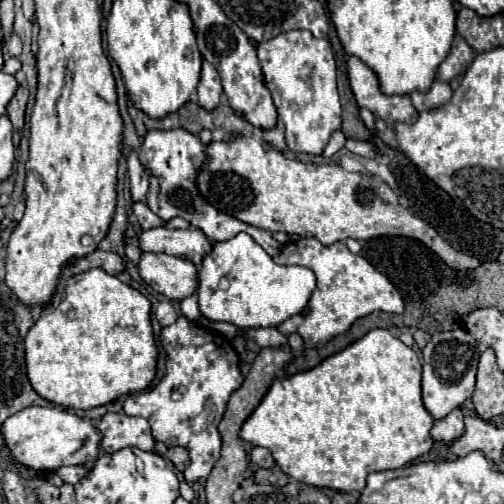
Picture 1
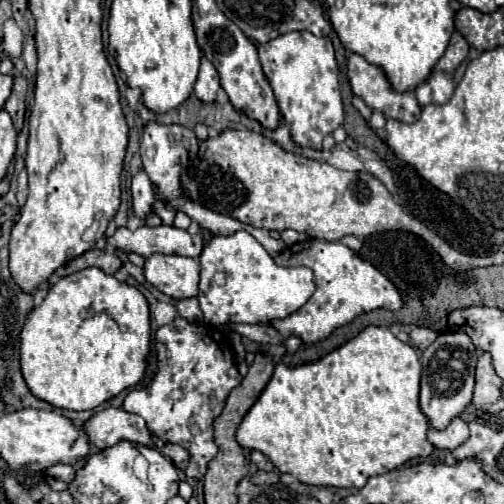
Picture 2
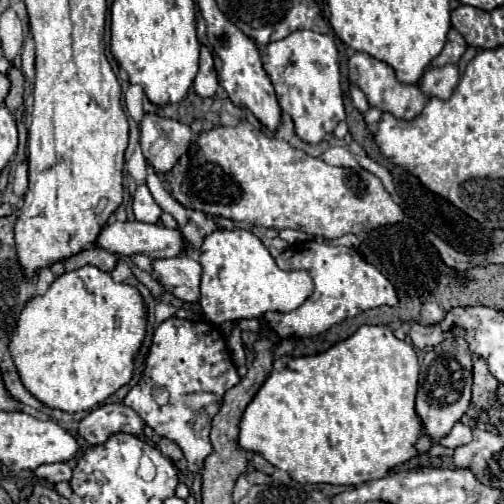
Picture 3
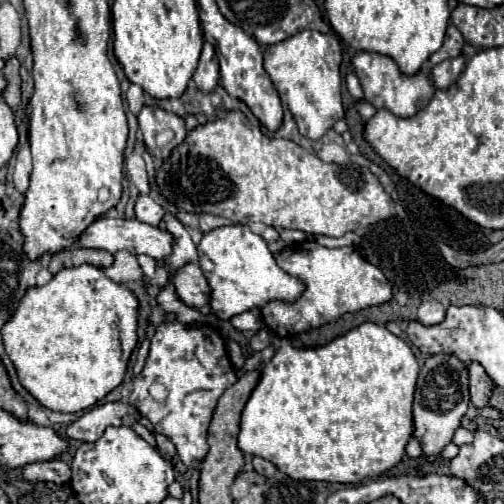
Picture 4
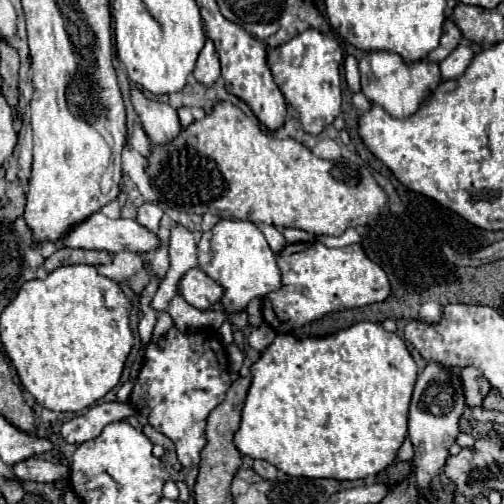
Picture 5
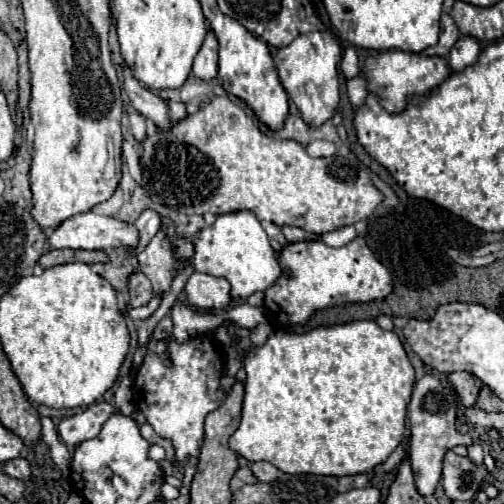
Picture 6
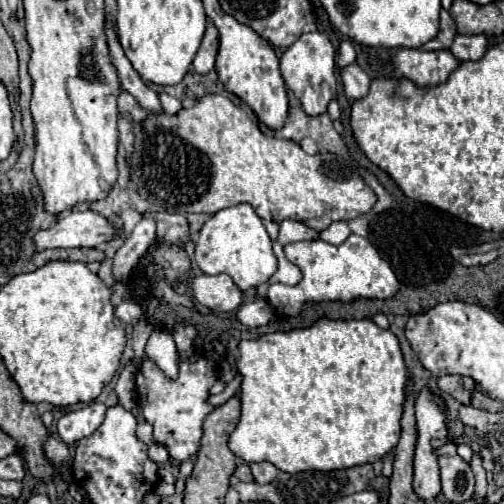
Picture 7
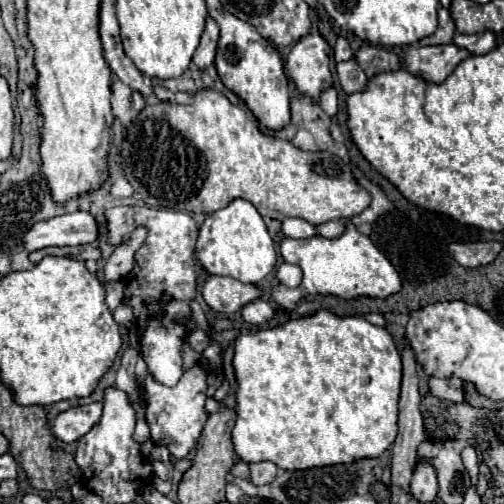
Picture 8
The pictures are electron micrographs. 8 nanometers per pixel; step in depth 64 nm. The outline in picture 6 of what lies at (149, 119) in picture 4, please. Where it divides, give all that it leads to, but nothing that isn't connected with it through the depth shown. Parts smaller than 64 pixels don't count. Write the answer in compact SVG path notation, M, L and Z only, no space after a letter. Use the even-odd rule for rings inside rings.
M122 62L122 72L124 72L124 90L130 98L130 102L134 104L134 108L146 116L152 118L156 122L158 128L170 128L172 120L168 116L168 106L164 104L162 98L158 98L152 90L144 88L130 72L130 68Z

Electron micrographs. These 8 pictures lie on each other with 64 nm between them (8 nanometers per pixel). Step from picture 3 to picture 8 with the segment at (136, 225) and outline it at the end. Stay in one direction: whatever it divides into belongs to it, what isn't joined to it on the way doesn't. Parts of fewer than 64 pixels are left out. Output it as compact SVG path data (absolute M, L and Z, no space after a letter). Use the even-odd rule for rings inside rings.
M72 212L54 216L52 220L36 222L22 238L24 250L34 252L48 246L80 246L94 242L98 224L88 212Z

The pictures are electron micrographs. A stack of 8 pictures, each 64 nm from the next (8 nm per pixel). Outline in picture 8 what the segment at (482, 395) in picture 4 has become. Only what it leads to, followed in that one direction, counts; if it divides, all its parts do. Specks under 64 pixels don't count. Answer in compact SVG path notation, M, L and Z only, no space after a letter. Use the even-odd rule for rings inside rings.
M430 378L428 380L428 388L430 394L442 400L450 400L450 402L464 402L464 390L462 390L464 382L460 378Z

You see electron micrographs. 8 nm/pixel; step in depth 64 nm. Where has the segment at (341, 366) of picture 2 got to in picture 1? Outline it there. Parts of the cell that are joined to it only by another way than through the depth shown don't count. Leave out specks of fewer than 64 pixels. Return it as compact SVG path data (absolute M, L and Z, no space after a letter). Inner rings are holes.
M374 328L342 352L326 358L318 366L294 376L274 378L262 402L240 428L240 438L252 446L270 450L280 470L308 486L334 490L362 490L370 472L402 468L430 452L430 428L434 418L422 404L422 366L412 348L384 328Z

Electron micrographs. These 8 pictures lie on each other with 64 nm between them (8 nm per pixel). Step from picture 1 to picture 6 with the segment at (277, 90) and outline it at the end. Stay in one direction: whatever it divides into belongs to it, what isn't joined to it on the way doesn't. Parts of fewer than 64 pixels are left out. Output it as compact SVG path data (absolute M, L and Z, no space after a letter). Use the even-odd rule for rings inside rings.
M332 32L300 34L292 44L280 48L274 54L280 82L288 94L288 98L292 98L294 104L298 106L304 122L310 126L320 126L322 122L330 120L338 108L340 58L342 58L342 50Z

